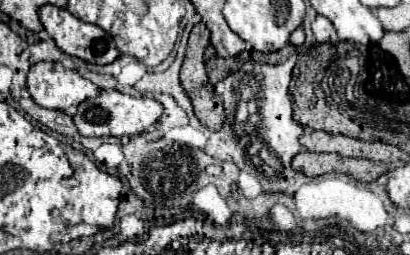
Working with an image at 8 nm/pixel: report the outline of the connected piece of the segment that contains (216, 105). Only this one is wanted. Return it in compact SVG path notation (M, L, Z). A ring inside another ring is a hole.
M204 23L194 25L186 49L186 59L180 71L180 81L190 99L194 101L194 111L200 123L212 131L222 129L226 121L222 97L214 91L212 83L208 81L206 67L204 67L204 49L210 43L210 33Z

